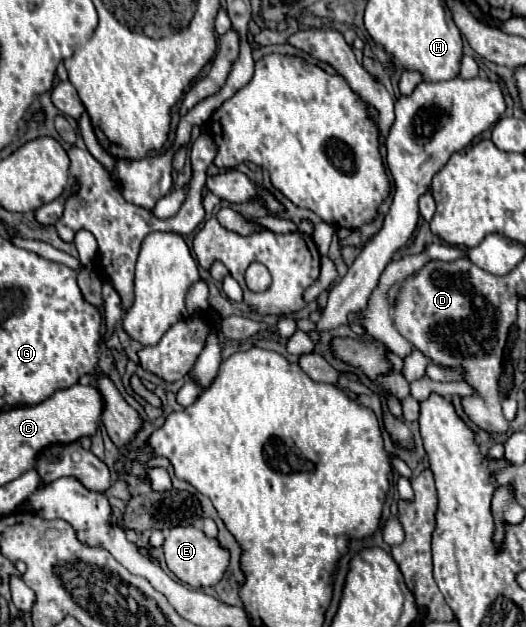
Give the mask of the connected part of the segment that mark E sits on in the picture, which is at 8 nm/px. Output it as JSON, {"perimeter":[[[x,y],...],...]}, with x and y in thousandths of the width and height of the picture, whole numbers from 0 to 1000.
{"perimeter":[[[340,837],[325,842],[321,855],[310,864],[310,884],[317,906],[352,931],[363,938],[390,938],[390,935],[409,935],[420,922],[424,912],[435,900],[435,880],[416,871],[413,858],[397,861],[382,845],[367,842],[365,837]]]}

